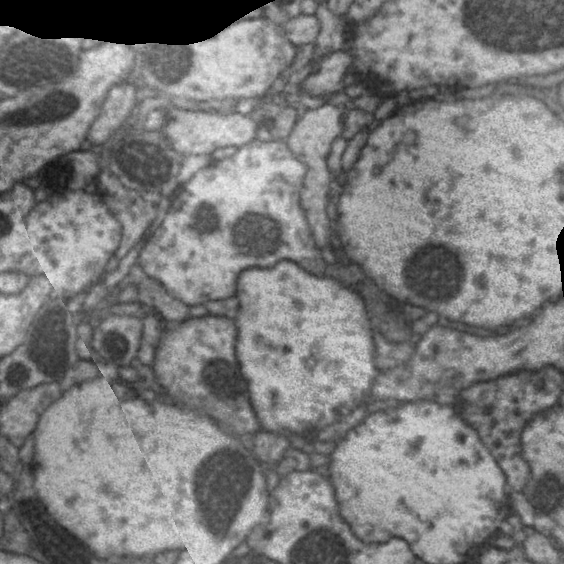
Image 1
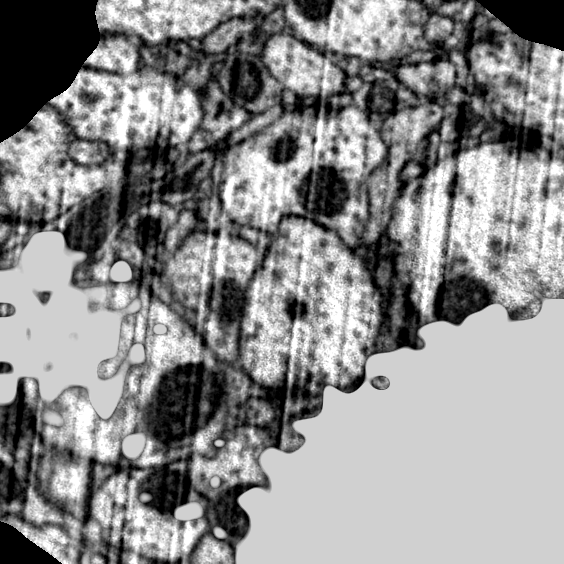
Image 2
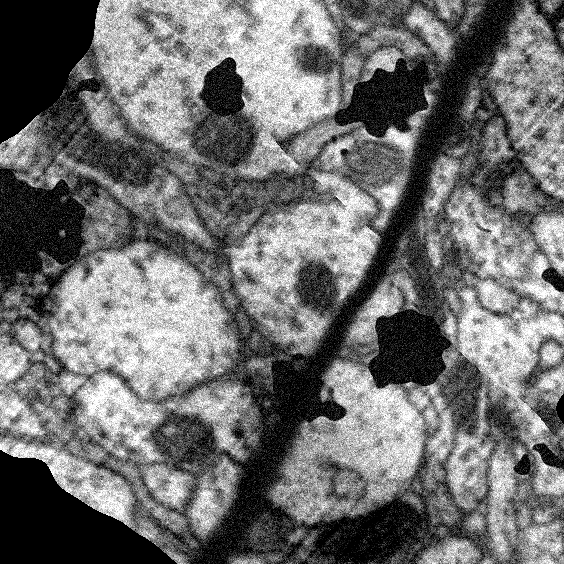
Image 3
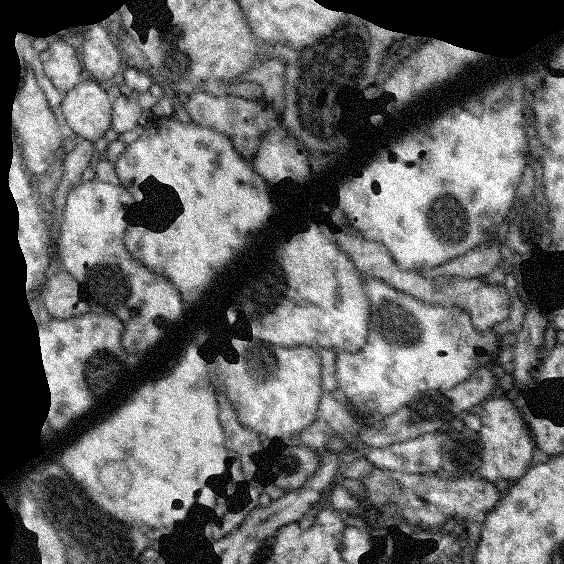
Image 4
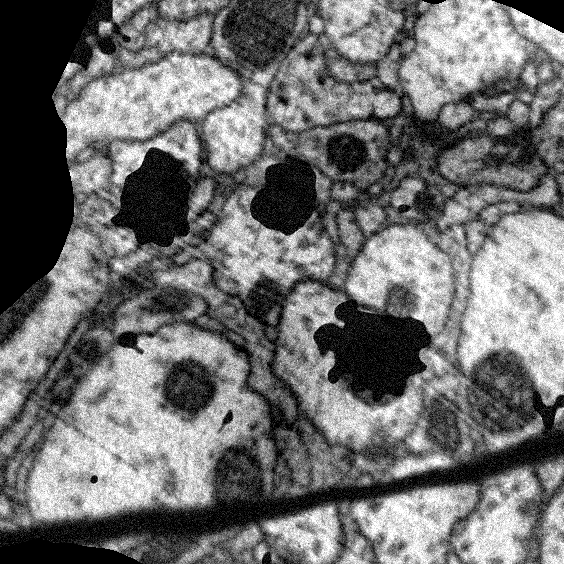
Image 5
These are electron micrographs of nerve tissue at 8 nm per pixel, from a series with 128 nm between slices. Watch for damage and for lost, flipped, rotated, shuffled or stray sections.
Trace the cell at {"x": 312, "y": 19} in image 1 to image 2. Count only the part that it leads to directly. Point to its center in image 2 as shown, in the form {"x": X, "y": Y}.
{"x": 436, "y": 29}

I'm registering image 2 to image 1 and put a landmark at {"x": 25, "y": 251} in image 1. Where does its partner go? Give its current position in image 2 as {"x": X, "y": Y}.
{"x": 106, "y": 138}

